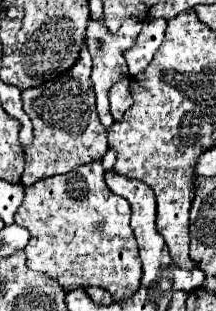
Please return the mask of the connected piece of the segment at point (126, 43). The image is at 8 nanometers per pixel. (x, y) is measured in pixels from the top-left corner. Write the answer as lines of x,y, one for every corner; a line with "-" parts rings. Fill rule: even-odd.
91,18
87,22
87,44
91,48
91,56
93,56
93,70
91,70
91,82
93,82
93,88
95,88
95,96
97,96
97,112
99,112
99,120
101,124
109,126
113,122
111,118
111,112
109,112
109,100
107,100
107,92
109,88
119,82
121,78
129,76
129,68
127,68
127,62
125,62
125,56
123,52
129,50
135,42
137,42
137,36
141,32
141,20
139,18
127,18
121,28
117,32
111,32
107,30
107,26
103,26
101,20
95,20

